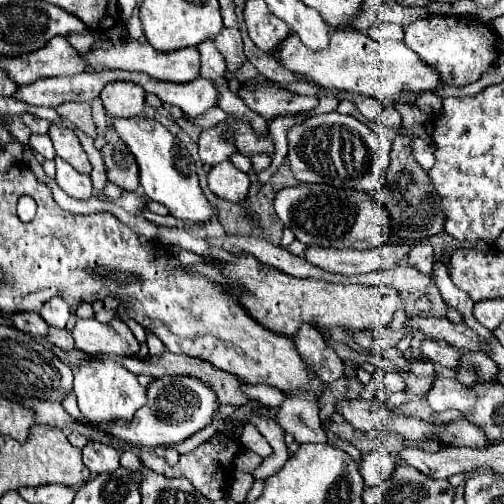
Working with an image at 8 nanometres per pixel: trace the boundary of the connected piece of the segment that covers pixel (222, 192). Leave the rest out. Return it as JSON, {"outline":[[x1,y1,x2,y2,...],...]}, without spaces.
{"outline":[[230,161,218,163,208,173,208,187,218,197,230,201,230,203,244,203,248,199,250,189,250,177,236,169]]}

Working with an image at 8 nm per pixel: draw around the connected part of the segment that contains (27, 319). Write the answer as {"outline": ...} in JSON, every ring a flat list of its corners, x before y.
{"outline":[[18,313,18,315,10,315,14,327,22,333,28,333,28,335,40,335,44,337,48,327,46,327,46,321,38,315,38,313]]}

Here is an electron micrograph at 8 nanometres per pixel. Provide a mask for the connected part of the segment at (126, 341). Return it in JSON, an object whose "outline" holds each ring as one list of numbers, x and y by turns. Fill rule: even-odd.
{"outline":[[118,317,110,323,92,319,78,319,72,329,74,345,88,355,120,355,130,357,140,351,140,343]]}

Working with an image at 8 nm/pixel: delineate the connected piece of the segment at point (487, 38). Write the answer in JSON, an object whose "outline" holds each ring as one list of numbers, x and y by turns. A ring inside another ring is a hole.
{"outline":[[432,15,426,19,418,19,404,27,404,43,424,63,440,71,444,85,454,85,454,87,462,87,478,81,482,73,498,59,494,31,480,21,472,21,464,17]]}

